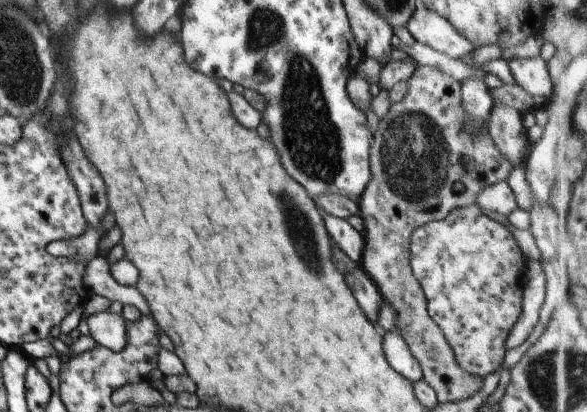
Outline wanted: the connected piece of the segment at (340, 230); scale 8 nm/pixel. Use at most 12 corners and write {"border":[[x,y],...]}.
{"border":[[322,213],[330,238],[359,264],[364,235],[347,219]]}

